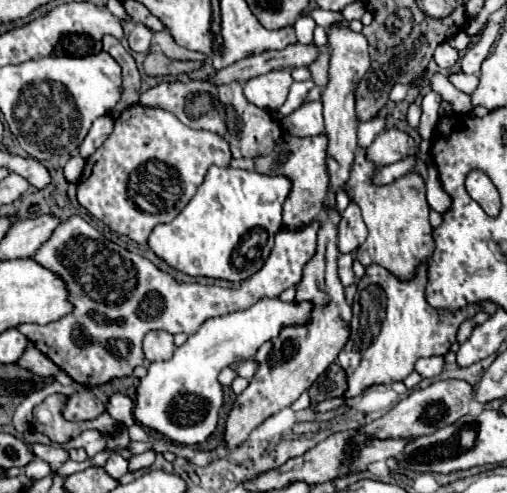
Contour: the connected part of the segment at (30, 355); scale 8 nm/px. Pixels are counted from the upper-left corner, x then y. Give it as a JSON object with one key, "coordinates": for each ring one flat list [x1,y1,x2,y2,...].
{"coordinates":[[28,343,26,351,22,353,22,357,16,361,16,365,32,371,34,375,40,375,40,377,48,377,48,375,56,375,60,369,58,365,54,365,44,353,40,353,32,343]]}

